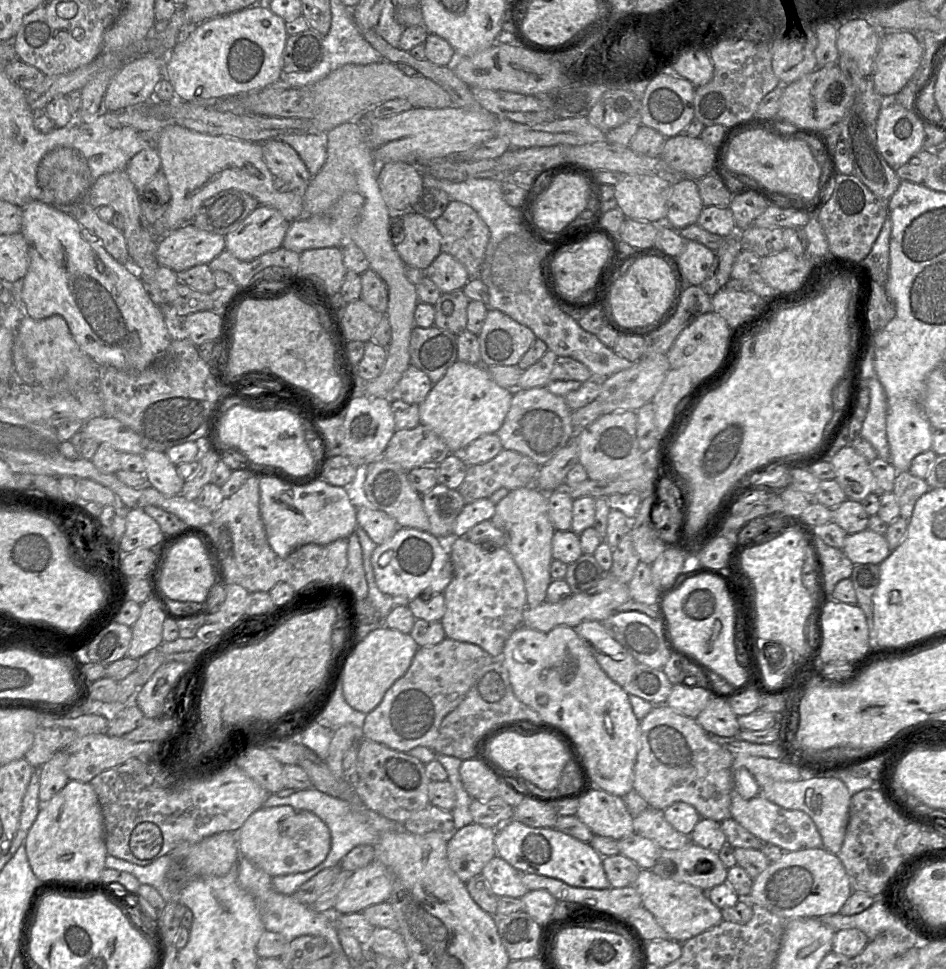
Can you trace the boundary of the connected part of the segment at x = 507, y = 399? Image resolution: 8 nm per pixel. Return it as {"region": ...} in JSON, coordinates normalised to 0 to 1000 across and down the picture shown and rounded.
{"region":[[[482,373],[443,417],[444,438],[458,444],[478,469],[488,465],[502,453],[524,447],[539,422],[543,401],[527,398],[510,376]]]}

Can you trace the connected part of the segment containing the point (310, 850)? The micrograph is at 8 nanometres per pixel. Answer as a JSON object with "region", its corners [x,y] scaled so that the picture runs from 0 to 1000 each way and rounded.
{"region":[[[304,831],[291,832],[291,833],[284,833],[284,834],[276,833],[272,837],[270,837],[260,846],[260,848],[257,850],[257,852],[252,858],[243,859],[243,860],[249,860],[249,868],[252,871],[254,882],[262,886],[268,894],[279,899],[288,906],[292,904],[325,900],[333,896],[334,894],[339,892],[345,886],[346,882],[348,881],[349,875],[350,875],[350,860],[349,860],[347,852],[336,842],[334,842],[330,838],[323,837],[323,836],[315,836]]]}

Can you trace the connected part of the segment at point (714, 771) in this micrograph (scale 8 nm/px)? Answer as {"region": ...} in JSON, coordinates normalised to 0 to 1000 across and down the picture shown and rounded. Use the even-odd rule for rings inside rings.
{"region":[[[703,728],[691,729],[675,746],[678,772],[670,791],[669,814],[687,834],[702,837],[714,828],[733,832],[741,844],[762,849],[773,844],[776,779],[753,766],[736,742]]]}

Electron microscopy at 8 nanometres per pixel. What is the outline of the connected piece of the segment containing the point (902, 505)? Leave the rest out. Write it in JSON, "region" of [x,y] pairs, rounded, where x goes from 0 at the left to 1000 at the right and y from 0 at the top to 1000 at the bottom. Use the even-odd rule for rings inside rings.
{"region":[[[959,486],[949,487],[945,496],[944,510],[950,520],[951,534],[960,538],[969,516],[983,505],[978,494],[967,492]]]}

